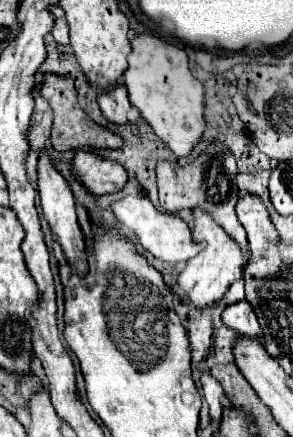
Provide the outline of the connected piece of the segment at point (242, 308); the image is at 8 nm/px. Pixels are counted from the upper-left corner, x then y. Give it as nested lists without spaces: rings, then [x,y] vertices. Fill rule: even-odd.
[[[239,301],[235,305],[229,305],[223,311],[223,323],[241,335],[255,335],[255,337],[261,335],[259,321],[253,313],[253,307],[247,301]]]

